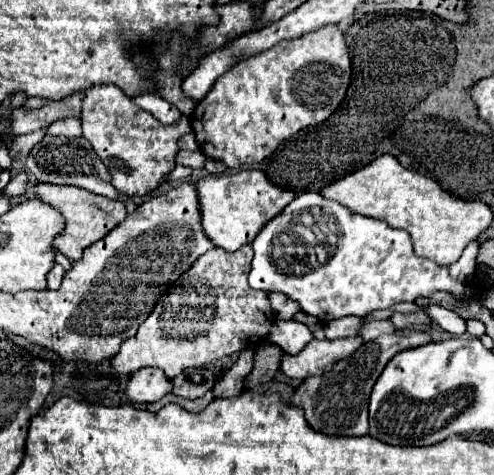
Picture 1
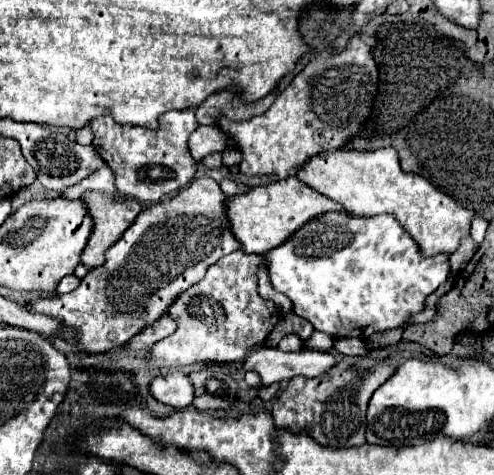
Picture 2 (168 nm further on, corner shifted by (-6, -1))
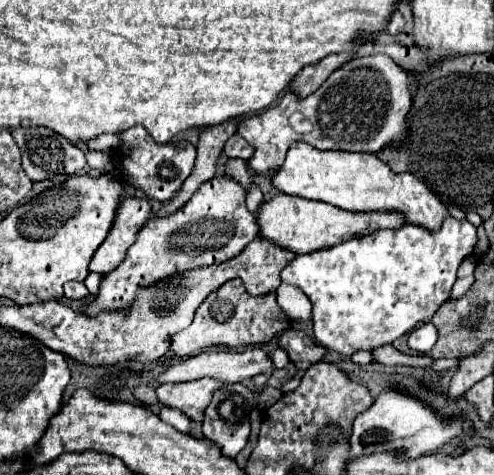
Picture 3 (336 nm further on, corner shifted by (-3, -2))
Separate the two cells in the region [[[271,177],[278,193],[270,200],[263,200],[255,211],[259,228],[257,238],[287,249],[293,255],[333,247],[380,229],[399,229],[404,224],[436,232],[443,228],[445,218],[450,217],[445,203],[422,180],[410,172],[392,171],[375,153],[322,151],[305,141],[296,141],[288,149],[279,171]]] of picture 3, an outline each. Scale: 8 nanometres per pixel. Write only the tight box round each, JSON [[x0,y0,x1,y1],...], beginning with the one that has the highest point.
[[271,141,450,232],[255,192,405,255]]

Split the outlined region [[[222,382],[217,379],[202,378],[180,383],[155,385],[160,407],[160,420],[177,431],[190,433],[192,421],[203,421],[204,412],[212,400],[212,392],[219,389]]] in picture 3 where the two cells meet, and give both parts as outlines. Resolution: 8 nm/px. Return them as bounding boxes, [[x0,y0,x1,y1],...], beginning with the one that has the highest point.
[[155,378,222,422],[158,406,193,434]]

